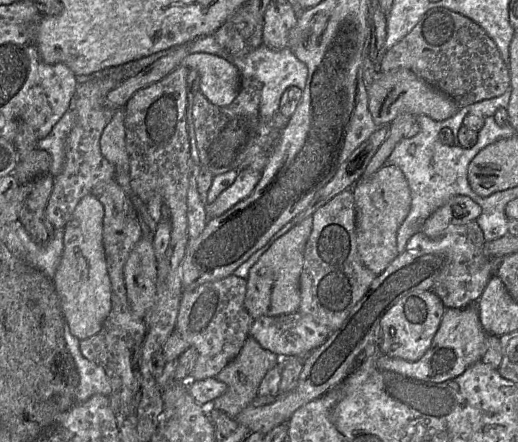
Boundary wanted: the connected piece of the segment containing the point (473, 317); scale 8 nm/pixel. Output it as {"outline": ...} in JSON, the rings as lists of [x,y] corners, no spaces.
{"outline":[[[476,305],[465,308],[447,308],[440,326],[427,352],[417,361],[391,358],[381,355],[376,367],[431,382],[443,382],[461,375],[468,367],[481,361],[487,350],[489,334],[484,330]]]}

